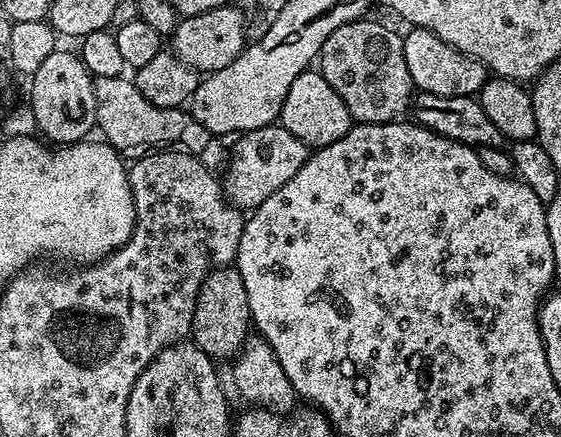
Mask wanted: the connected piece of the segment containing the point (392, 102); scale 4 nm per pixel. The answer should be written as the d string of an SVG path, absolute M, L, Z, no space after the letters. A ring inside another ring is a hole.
M359 19L336 27L316 58L317 68L324 79L344 99L351 118L360 125L379 125L397 121L411 108L415 92L408 63L404 59L403 34L371 19Z

